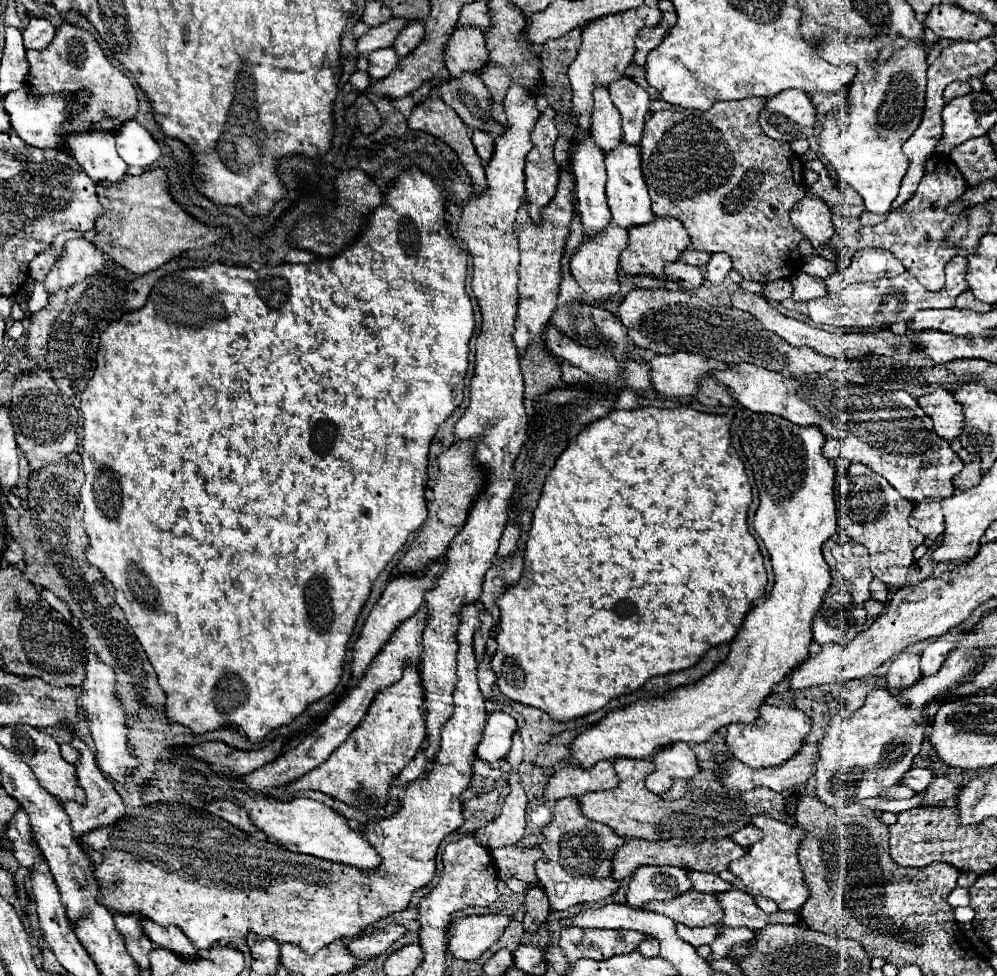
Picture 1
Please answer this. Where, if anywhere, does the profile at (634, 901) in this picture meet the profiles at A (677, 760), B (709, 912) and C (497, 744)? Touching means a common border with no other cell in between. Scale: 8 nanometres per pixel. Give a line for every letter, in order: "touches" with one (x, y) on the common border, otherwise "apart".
A: apart
B: touches (667, 900)
C: apart

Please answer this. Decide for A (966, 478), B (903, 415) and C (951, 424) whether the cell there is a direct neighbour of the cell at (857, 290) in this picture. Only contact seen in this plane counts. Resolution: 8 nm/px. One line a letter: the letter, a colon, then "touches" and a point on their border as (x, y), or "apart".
A: apart
B: apart
C: apart

